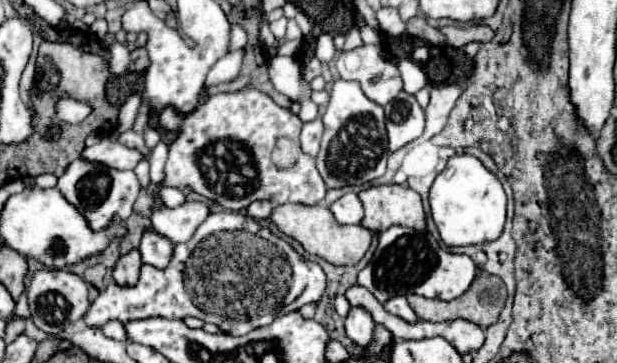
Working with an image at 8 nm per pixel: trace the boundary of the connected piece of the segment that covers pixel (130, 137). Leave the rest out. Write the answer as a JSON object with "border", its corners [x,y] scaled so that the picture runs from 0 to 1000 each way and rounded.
{"border":[[[211,358],[207,364],[196,366],[191,388],[209,408],[224,413],[233,427],[241,427],[243,413],[237,405],[232,375],[227,366]]]}

